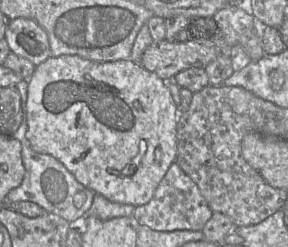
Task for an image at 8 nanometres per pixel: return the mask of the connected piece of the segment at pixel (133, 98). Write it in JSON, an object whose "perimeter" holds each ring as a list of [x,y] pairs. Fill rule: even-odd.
{"perimeter":[[[66,54],[58,57],[49,57],[36,66],[29,80],[26,138],[34,151],[53,156],[74,175],[78,182],[95,193],[101,194],[115,203],[133,206],[144,205],[152,199],[170,165],[176,162],[178,108],[167,84],[168,82],[161,79],[156,73],[146,70],[141,64],[134,63],[130,59],[113,62],[94,62],[78,55]],[[157,148],[160,148],[162,152],[162,158],[159,162],[155,159],[155,150]]]}

